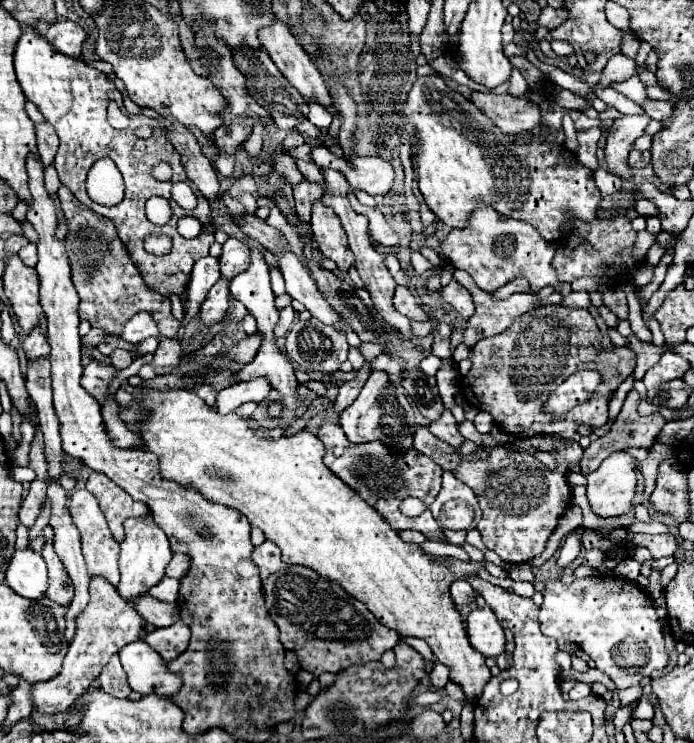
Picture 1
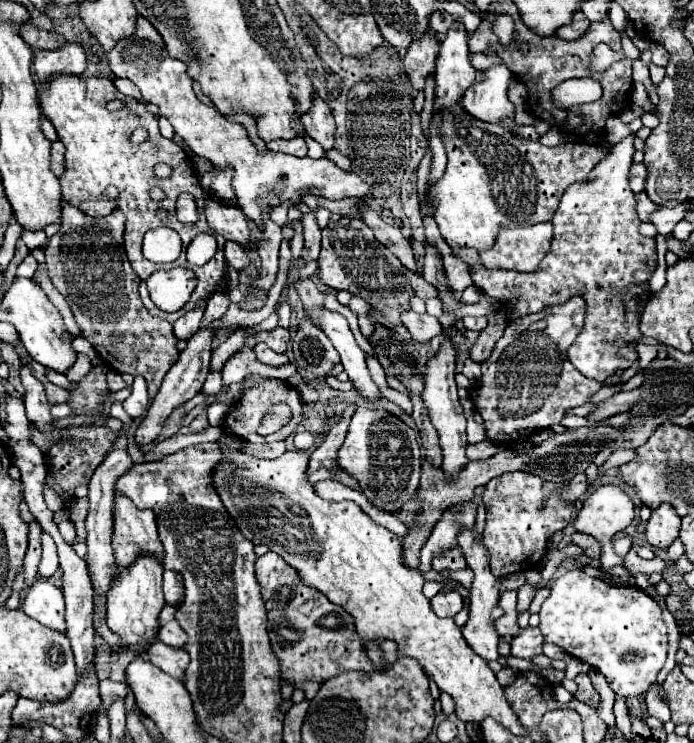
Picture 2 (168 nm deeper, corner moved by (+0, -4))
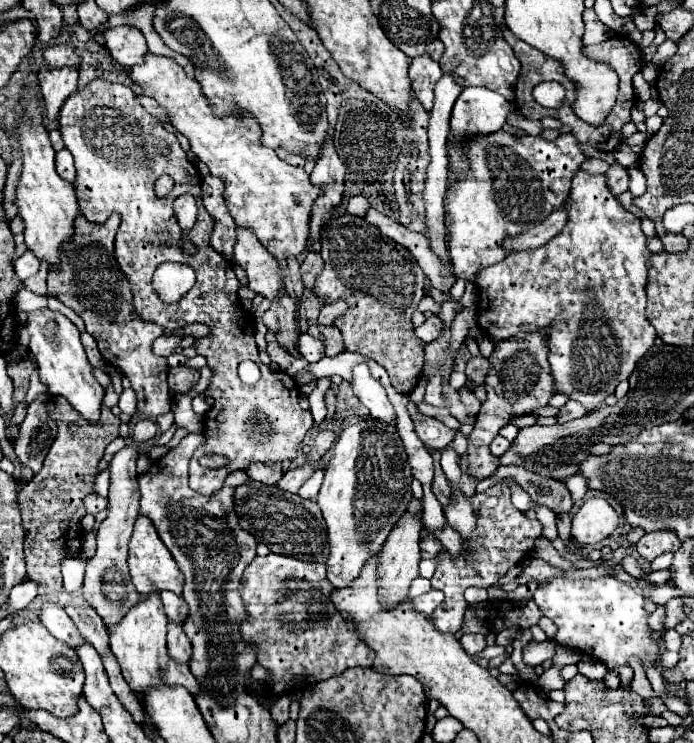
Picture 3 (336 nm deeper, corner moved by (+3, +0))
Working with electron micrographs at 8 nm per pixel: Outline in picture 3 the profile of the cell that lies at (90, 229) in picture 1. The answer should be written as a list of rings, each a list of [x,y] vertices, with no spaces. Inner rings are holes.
[[[83,215],[75,221],[75,237],[63,245],[59,271],[49,271],[47,295],[57,297],[63,305],[71,307],[87,327],[87,333],[95,337],[101,357],[117,367],[129,381],[137,395],[137,413],[147,419],[155,419],[161,413],[171,411],[171,393],[167,387],[167,361],[151,353],[151,343],[163,335],[163,327],[139,319],[133,309],[133,295],[127,277],[117,267],[113,241],[121,217],[111,215],[107,223],[89,223]]]

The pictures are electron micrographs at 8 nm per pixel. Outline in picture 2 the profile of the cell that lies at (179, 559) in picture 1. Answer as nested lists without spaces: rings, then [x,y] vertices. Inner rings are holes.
[[[164,571],[164,597],[168,605],[178,605],[182,601],[184,585],[182,585],[182,575],[176,571]]]

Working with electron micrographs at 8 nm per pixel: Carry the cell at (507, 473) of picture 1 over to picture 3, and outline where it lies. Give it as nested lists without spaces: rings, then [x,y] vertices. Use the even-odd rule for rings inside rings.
[[[499,483],[485,493],[475,493],[471,497],[471,507],[475,507],[477,515],[477,527],[475,535],[471,535],[471,543],[475,543],[475,559],[473,565],[469,565],[463,559],[463,553],[459,553],[457,558],[451,557],[449,551],[445,549],[435,575],[431,579],[431,587],[437,591],[445,593],[445,601],[429,615],[429,619],[435,623],[437,631],[441,633],[457,633],[463,623],[463,609],[461,609],[461,597],[463,591],[471,585],[475,587],[491,587],[495,585],[513,565],[521,563],[525,557],[531,555],[535,539],[541,535],[541,523],[537,519],[527,519],[521,511],[517,511],[511,503],[511,489],[505,483]]]

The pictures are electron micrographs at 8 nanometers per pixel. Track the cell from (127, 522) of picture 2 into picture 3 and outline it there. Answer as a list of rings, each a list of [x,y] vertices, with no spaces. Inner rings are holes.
[[[137,517],[135,531],[129,541],[129,573],[135,589],[141,595],[149,595],[151,591],[173,591],[175,595],[181,595],[183,591],[183,573],[179,571],[175,559],[171,559],[171,553],[167,547],[163,547],[163,541],[159,539],[155,527],[145,517]],[[157,583],[157,585],[155,585]]]

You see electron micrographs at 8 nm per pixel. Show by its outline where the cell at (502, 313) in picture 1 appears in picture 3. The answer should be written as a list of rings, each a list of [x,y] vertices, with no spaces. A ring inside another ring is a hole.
[[[479,355],[479,357],[473,357],[473,359],[467,363],[465,375],[467,375],[467,379],[473,381],[475,385],[483,385],[483,383],[485,383],[487,369],[489,369],[489,361]]]

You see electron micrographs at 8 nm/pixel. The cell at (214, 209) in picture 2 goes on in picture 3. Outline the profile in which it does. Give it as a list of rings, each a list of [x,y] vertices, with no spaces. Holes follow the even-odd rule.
[[[237,227],[237,243],[235,243],[235,263],[239,263],[247,277],[249,289],[267,297],[269,301],[279,299],[279,291],[283,287],[283,275],[277,259],[257,241],[257,237]]]

